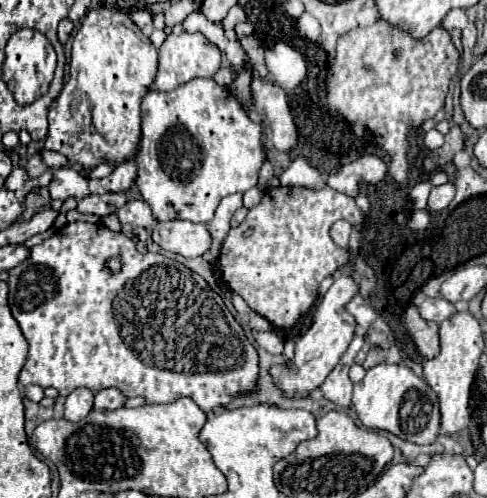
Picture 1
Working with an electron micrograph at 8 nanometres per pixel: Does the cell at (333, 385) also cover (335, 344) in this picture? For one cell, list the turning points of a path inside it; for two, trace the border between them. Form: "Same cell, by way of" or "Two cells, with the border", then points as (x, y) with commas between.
Two cells, with the border (319, 389), (324, 379), (328, 377), (332, 369), (340, 362), (340, 359), (353, 341), (355, 332), (359, 330)

